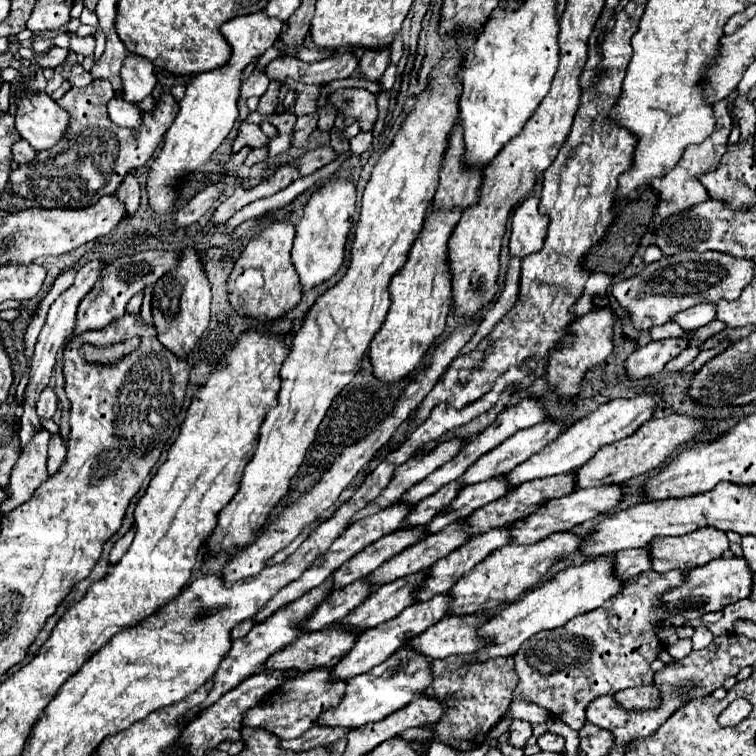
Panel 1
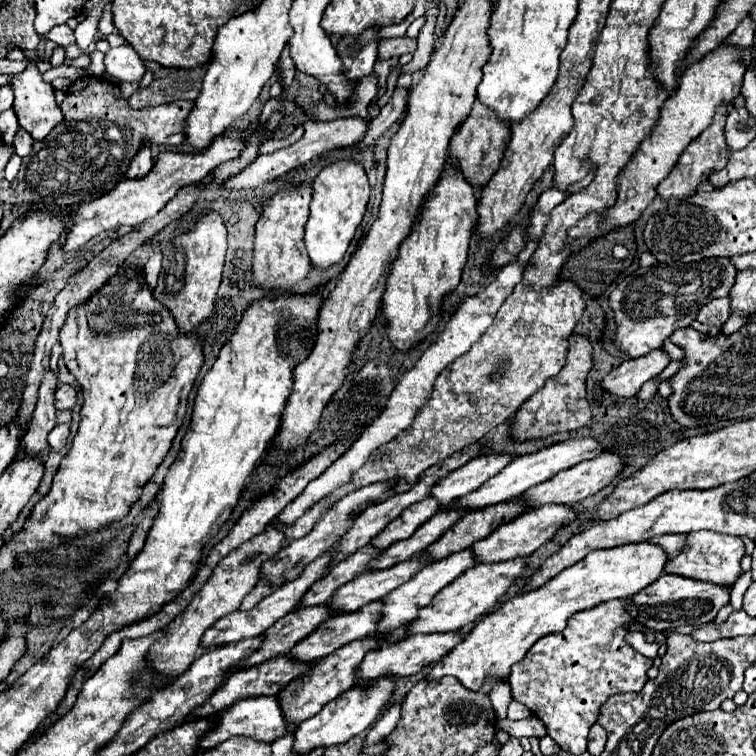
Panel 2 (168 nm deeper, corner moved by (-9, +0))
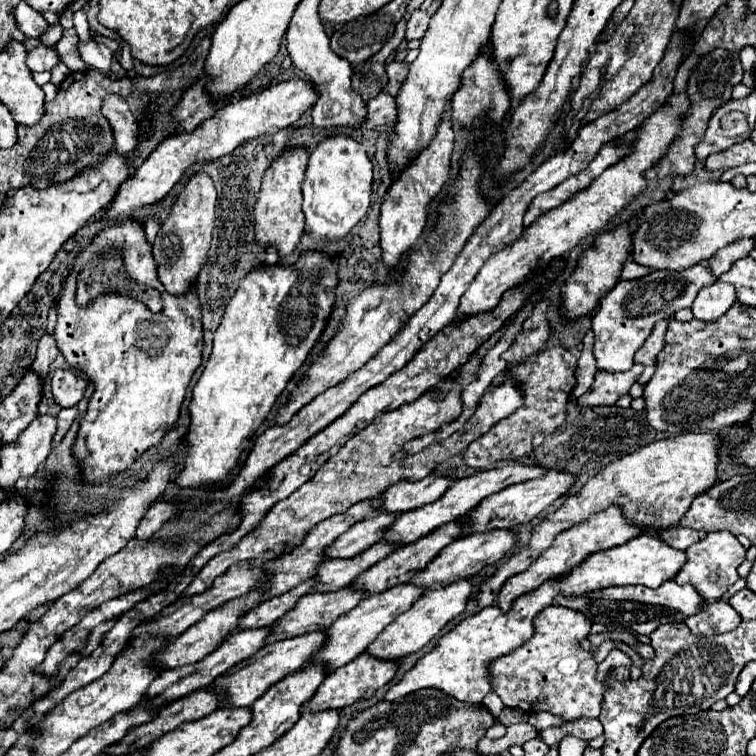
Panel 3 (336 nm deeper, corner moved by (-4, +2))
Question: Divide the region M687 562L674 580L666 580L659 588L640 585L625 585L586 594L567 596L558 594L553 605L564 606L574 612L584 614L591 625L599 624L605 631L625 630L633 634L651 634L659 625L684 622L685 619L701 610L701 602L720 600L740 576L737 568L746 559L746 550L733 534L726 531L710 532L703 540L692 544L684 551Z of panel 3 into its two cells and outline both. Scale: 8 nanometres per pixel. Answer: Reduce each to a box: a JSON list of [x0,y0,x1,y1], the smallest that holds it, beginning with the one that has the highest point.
[[674,531,746,602],[553,580,704,634]]

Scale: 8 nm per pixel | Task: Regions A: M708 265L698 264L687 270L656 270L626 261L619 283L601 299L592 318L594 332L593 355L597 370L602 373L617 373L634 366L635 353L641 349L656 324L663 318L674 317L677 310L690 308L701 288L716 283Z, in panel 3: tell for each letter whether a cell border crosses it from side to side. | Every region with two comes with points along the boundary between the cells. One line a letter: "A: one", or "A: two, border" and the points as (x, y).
A: two, border (651, 272), (637, 279), (620, 279)

